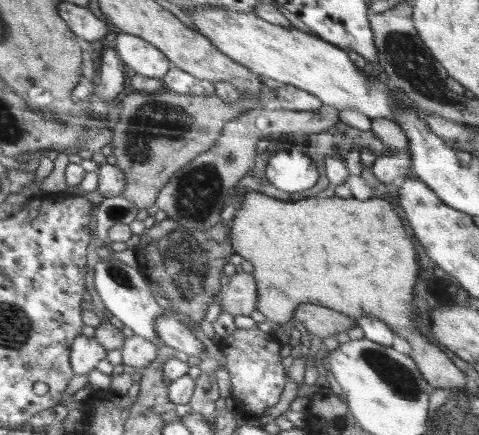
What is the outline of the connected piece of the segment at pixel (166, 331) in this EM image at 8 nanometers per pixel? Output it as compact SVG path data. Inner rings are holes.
M172 315L158 319L157 333L161 343L173 348L177 353L199 356L204 351L205 346L202 342Z

